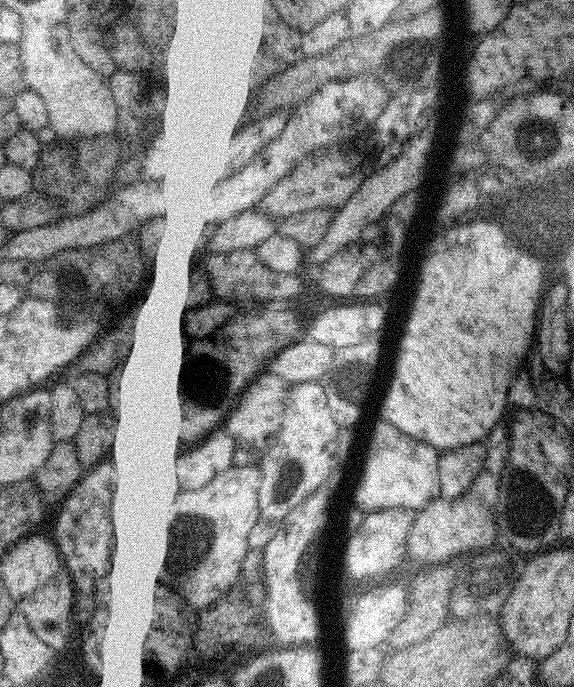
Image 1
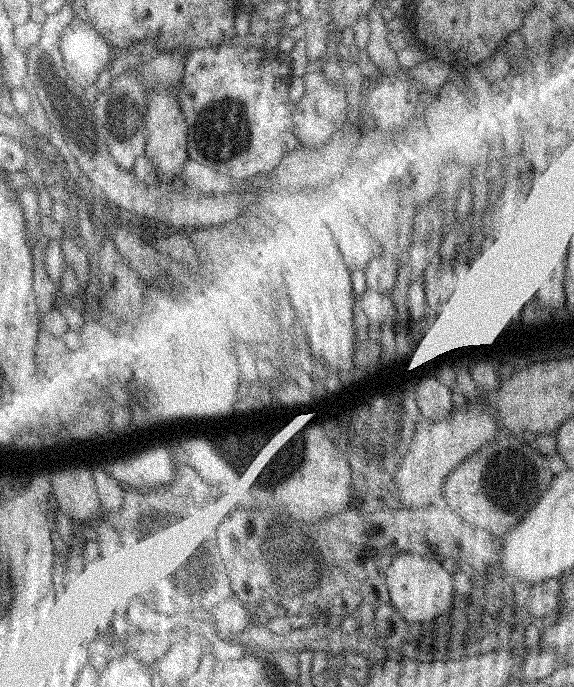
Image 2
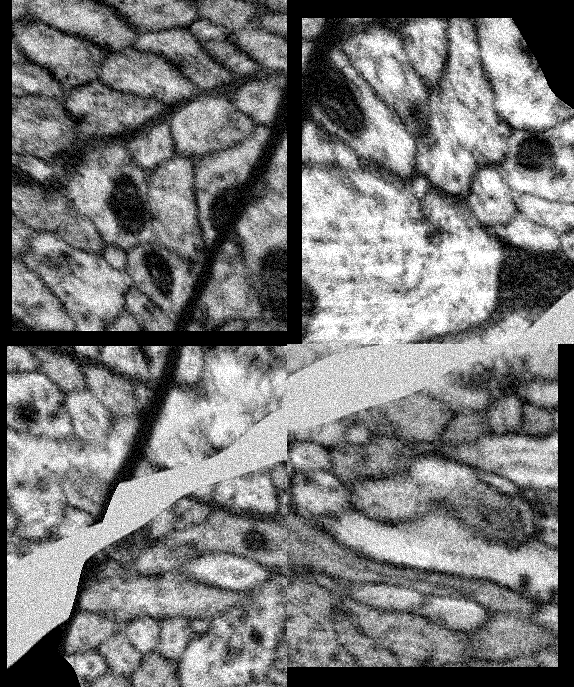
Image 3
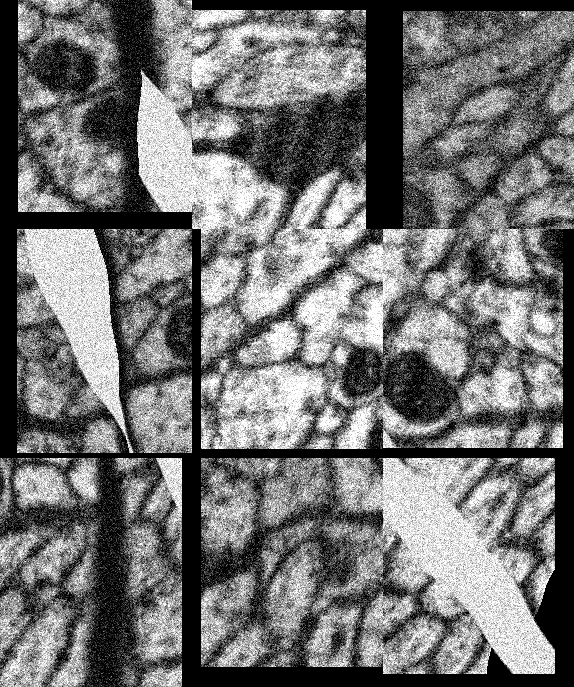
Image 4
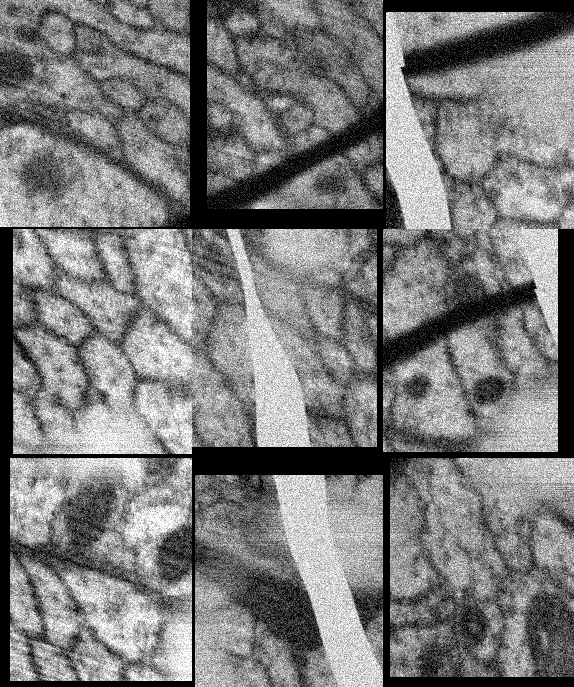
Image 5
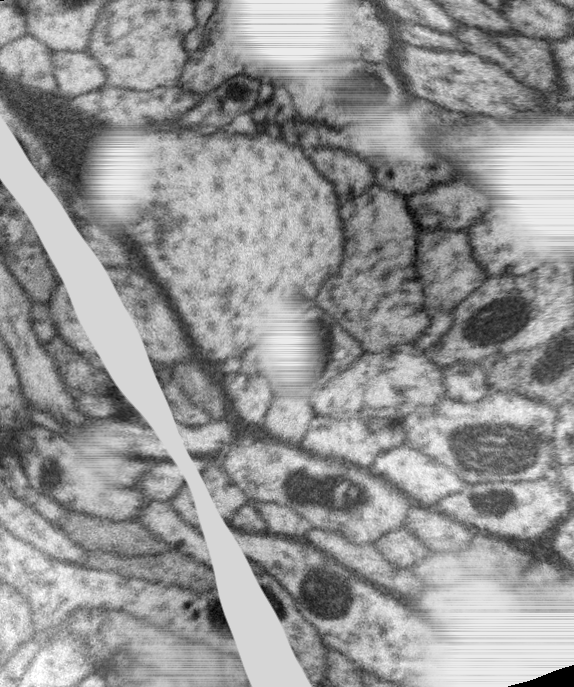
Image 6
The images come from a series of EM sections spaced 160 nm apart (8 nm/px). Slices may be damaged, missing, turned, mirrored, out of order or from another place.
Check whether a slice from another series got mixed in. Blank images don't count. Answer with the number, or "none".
2

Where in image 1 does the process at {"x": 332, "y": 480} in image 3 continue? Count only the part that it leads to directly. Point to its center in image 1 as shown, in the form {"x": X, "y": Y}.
{"x": 247, "y": 229}

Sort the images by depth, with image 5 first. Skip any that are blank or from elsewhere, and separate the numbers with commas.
5, 6, 1, 4, 3

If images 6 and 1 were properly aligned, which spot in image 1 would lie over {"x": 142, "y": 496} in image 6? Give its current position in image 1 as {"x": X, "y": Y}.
{"x": 247, "y": 241}

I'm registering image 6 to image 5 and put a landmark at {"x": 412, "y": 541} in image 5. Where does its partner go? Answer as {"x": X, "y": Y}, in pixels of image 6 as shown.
{"x": 377, "y": 347}

